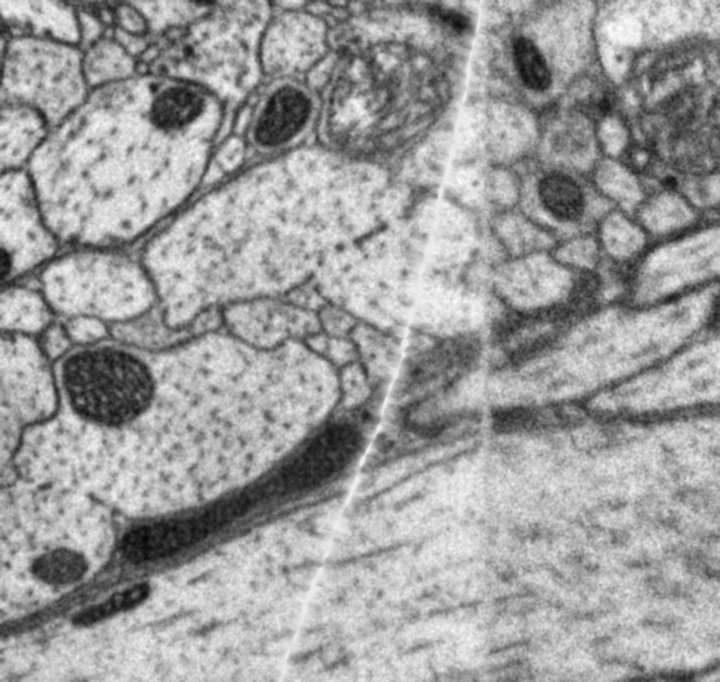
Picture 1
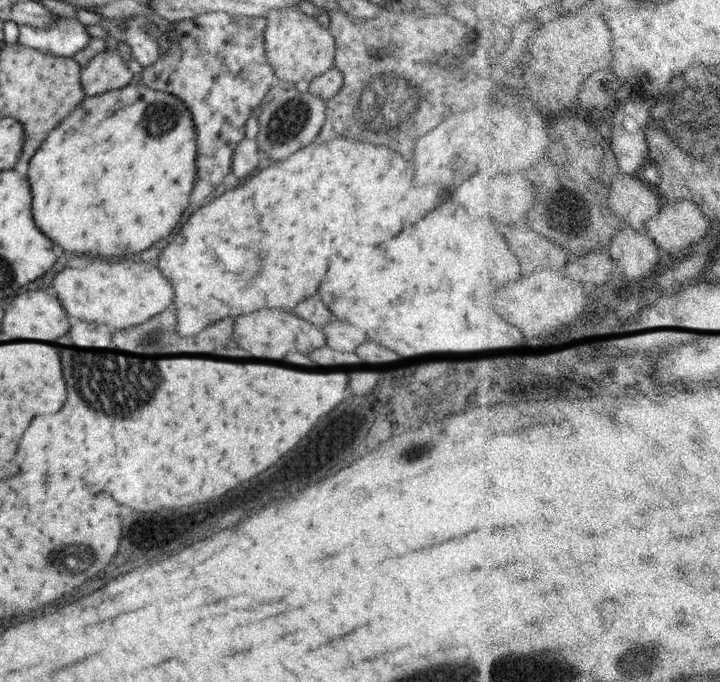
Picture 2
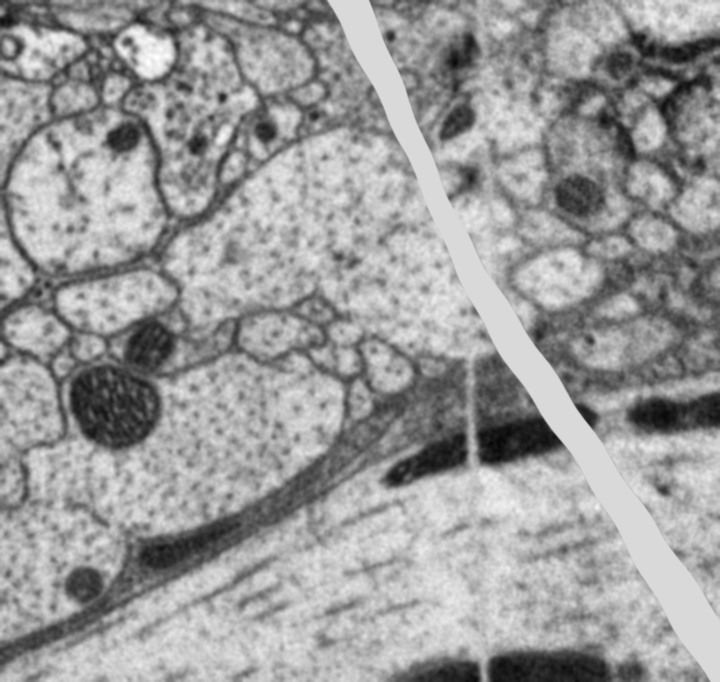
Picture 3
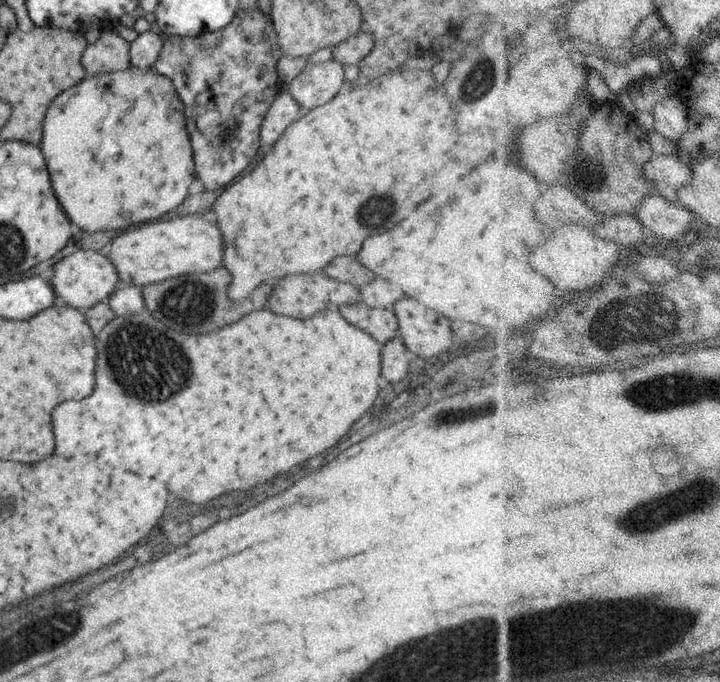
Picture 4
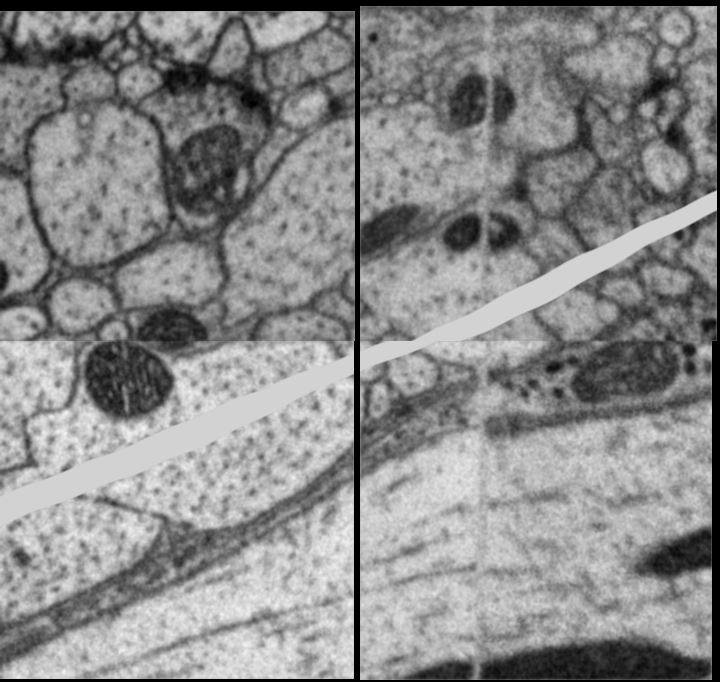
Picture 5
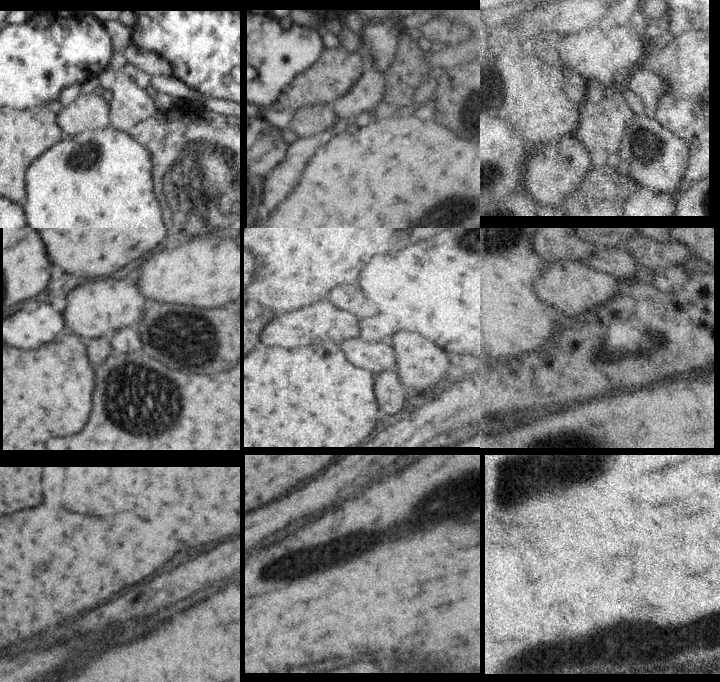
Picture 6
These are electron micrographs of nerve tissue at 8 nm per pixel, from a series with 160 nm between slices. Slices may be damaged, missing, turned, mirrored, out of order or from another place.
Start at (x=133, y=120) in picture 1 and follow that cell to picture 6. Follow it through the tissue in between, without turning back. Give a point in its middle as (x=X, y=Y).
(x=91, y=210)

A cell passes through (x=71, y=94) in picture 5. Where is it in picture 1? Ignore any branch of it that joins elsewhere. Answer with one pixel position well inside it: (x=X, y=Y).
(x=107, y=61)

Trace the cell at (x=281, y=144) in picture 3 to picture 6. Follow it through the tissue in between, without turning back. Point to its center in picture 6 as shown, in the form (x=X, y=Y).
(x=310, y=121)

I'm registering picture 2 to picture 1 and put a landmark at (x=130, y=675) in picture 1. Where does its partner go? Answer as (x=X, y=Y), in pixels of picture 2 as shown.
(x=131, y=667)

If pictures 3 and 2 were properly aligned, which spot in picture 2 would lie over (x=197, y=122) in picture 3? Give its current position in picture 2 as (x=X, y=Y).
(x=222, y=111)

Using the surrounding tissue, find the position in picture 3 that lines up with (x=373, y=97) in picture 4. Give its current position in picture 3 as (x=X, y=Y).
(x=338, y=140)

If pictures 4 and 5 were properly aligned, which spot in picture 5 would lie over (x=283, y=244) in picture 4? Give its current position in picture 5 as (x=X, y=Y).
(x=266, y=277)

